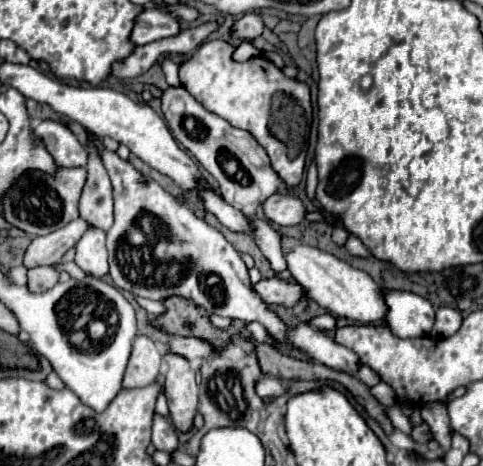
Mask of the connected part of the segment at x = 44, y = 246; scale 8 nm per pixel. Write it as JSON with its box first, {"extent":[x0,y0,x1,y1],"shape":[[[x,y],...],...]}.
{"extent":[24,218,92,268],"shape":[[[76,218],[74,222],[66,224],[64,228],[46,234],[46,236],[38,236],[32,240],[32,244],[26,250],[24,256],[24,266],[26,268],[34,268],[34,266],[44,266],[44,264],[58,264],[62,260],[62,256],[76,246],[76,242],[84,236],[86,230],[90,230],[92,226],[84,220],[84,218]]]}

